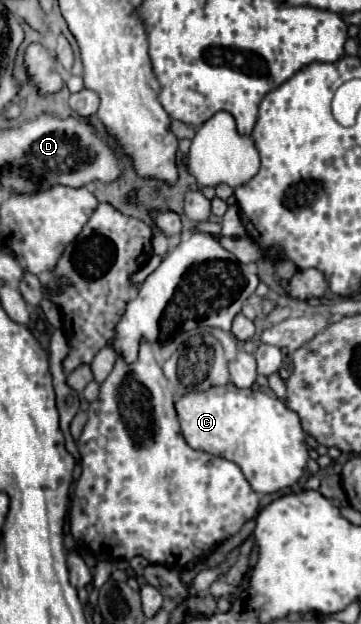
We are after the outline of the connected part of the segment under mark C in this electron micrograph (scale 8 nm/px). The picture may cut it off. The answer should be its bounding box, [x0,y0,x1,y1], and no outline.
[175,382,309,494]

